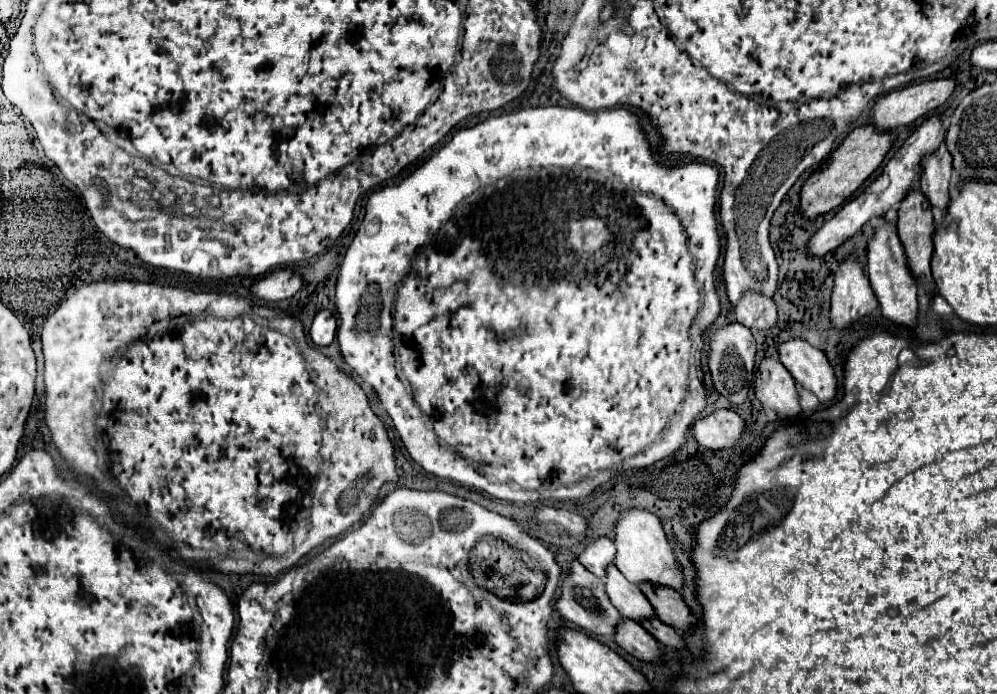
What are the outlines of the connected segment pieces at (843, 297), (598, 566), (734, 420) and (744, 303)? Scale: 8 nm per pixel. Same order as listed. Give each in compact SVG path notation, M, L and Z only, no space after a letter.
M853 259L845 261L837 275L831 295L831 321L837 329L845 329L857 319L877 309L877 297L861 265Z
M601 537L597 541L593 541L581 555L579 555L579 561L589 569L593 571L593 575L605 579L605 571L609 565L613 565L613 559L615 559L615 543Z
M719 409L693 425L693 435L707 449L733 447L745 431L745 421L731 409Z
M747 291L735 305L735 315L737 321L749 329L767 329L777 323L777 305L773 299Z

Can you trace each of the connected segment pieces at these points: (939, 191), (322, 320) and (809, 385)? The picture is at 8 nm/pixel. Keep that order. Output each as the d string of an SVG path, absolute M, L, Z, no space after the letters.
M945 153L941 159L937 159L937 155L929 155L929 159L925 159L923 163L923 175L919 179L921 185L921 193L927 197L927 201L941 209L941 213L947 211L949 207L949 181L951 181L951 155Z
M319 311L309 329L309 337L315 347L327 347L335 339L335 329L337 329L337 323L335 323L333 313Z
M793 339L779 347L779 355L785 369L789 369L803 389L811 391L821 403L835 399L837 379L825 353L811 347L807 341Z

